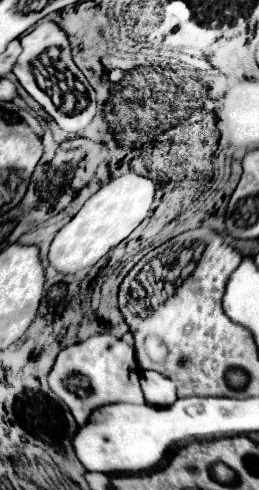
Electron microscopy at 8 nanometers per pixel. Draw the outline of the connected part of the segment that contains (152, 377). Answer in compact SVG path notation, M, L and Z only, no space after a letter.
M142 371L142 391L146 403L154 407L168 407L178 399L174 381L158 371Z

